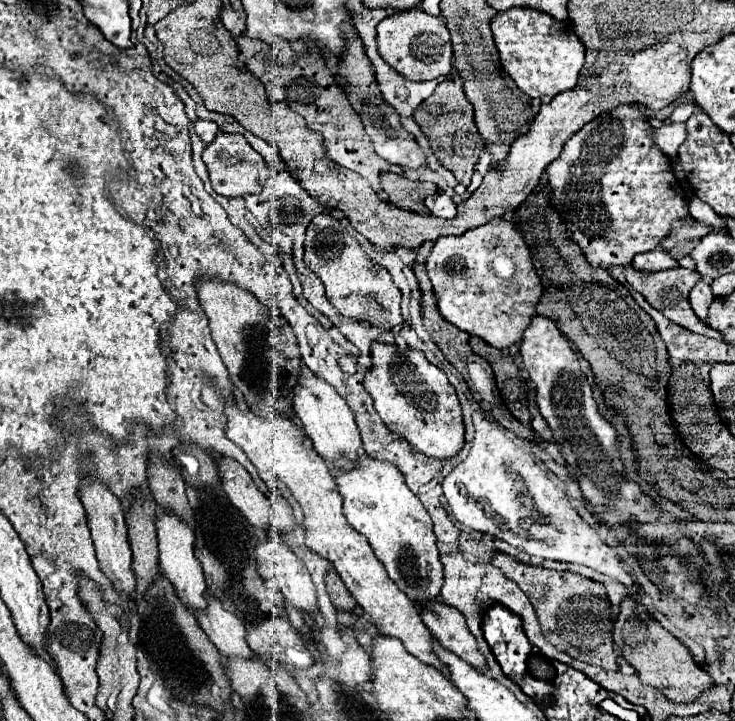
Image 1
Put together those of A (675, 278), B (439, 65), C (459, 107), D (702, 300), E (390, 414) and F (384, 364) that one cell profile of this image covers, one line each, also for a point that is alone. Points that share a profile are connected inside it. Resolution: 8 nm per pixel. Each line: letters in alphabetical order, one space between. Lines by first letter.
A
B
C
D
E F

